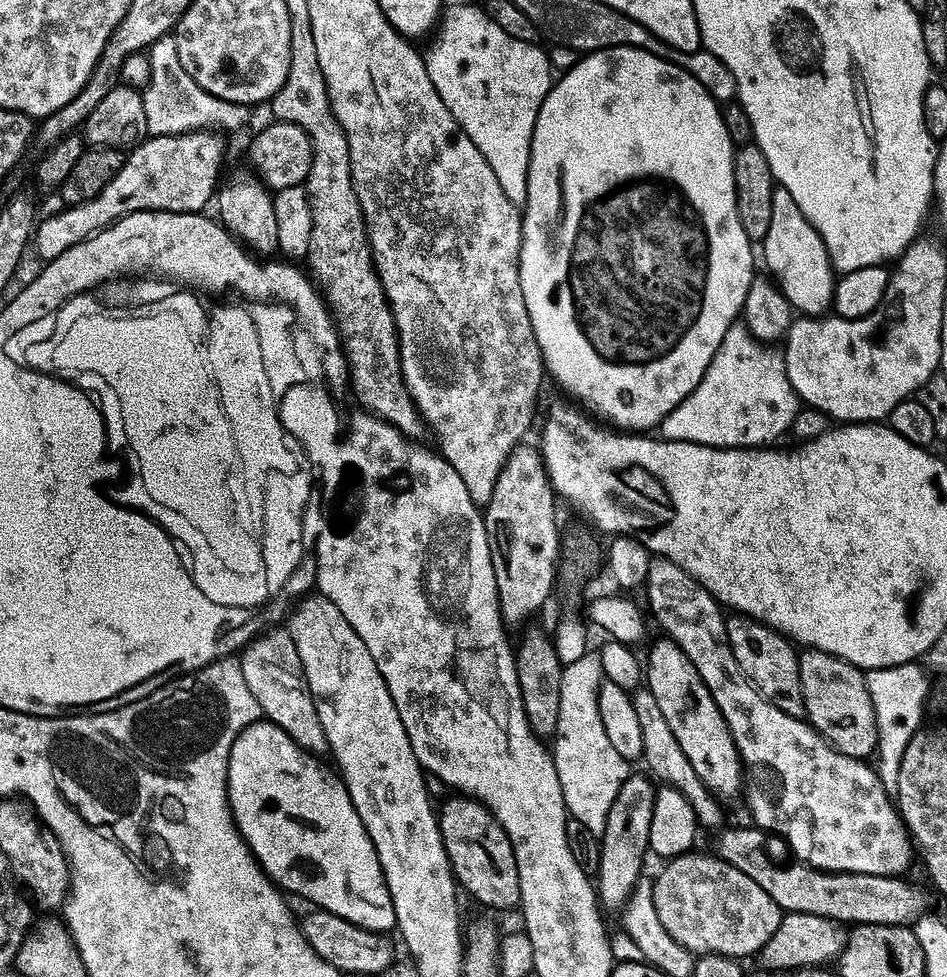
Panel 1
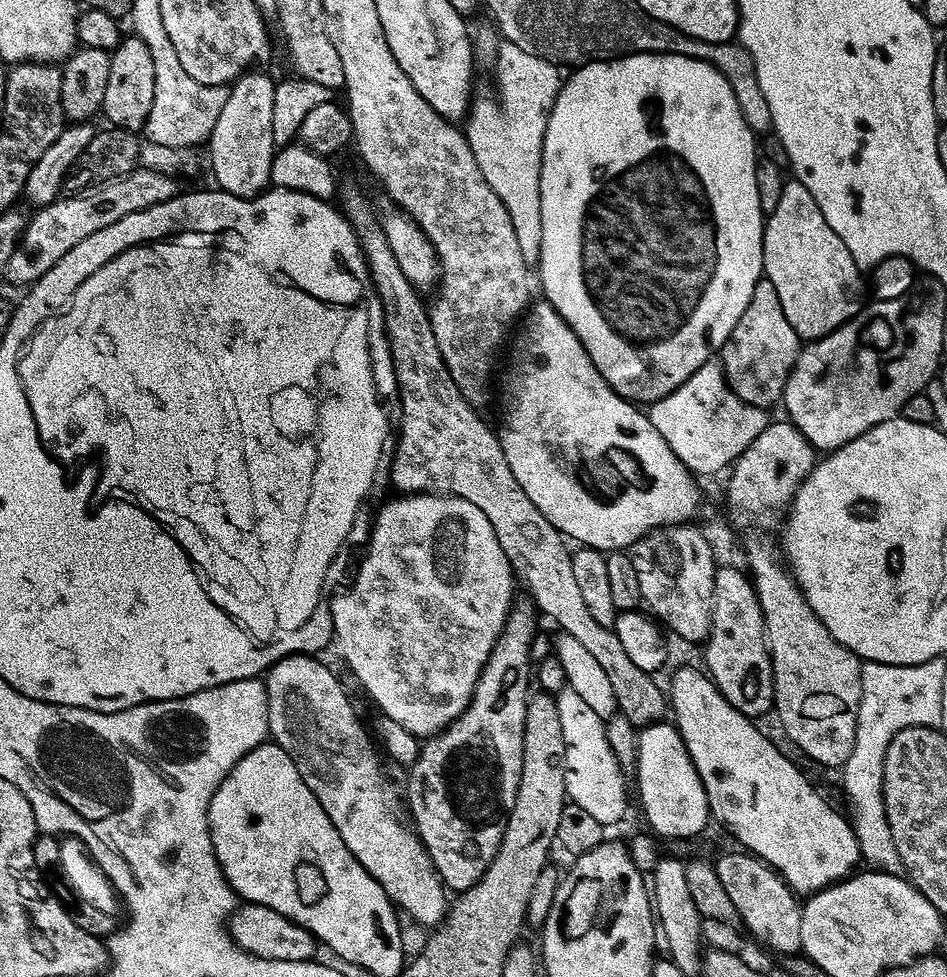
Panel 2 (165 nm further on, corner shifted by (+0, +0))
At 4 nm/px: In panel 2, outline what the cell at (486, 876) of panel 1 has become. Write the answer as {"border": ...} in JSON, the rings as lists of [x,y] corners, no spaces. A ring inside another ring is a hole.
{"border":[[[513,599],[512,608],[509,610],[506,622],[502,626],[500,637],[496,639],[496,644],[486,658],[484,669],[480,671],[480,677],[474,686],[472,700],[466,706],[464,713],[458,718],[451,720],[441,732],[437,732],[435,736],[427,737],[420,744],[420,753],[418,754],[417,761],[406,772],[406,776],[408,776],[408,808],[412,811],[413,821],[411,820],[411,823],[414,825],[414,832],[419,837],[419,840],[424,843],[424,850],[429,858],[431,858],[434,867],[436,867],[436,872],[440,876],[445,889],[452,891],[453,888],[453,893],[456,894],[465,892],[470,886],[474,886],[474,882],[478,882],[478,878],[482,878],[482,874],[486,874],[486,866],[490,866],[490,862],[494,862],[494,854],[502,842],[502,834],[506,830],[508,815],[514,806],[514,798],[518,794],[518,778],[522,778],[522,730],[526,730],[526,706],[528,705],[528,697],[530,695],[528,680],[530,684],[530,677],[534,672],[530,644],[538,631],[538,625],[536,625],[538,609],[531,599],[523,599]]]}

